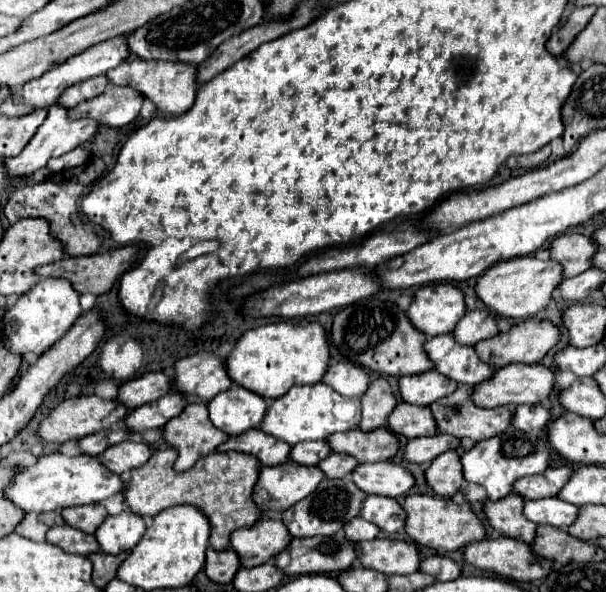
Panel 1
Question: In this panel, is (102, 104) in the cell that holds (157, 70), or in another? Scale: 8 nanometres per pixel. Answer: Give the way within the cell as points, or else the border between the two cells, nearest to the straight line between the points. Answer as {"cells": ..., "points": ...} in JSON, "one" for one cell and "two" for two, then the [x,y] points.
{"cells":"two","points":[[110,84],[113,84],[114,86],[127,86],[136,89],[139,93],[142,93],[142,96],[145,96],[146,98]]}

